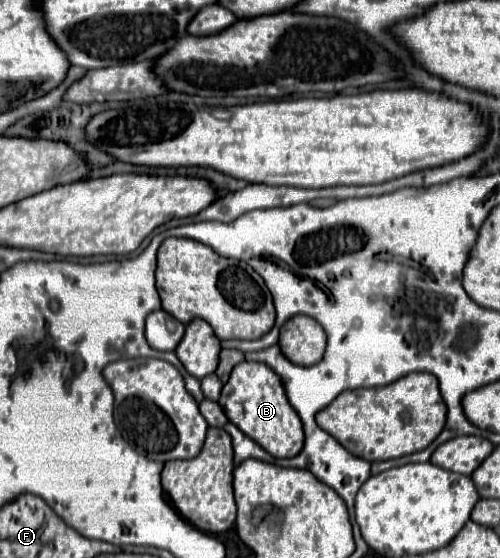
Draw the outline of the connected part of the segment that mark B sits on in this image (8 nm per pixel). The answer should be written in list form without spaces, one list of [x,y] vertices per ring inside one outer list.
[[[239,363],[231,373],[229,383],[223,385],[219,405],[231,423],[235,423],[247,437],[257,441],[273,457],[295,457],[301,453],[305,443],[303,423],[289,403],[279,375],[265,363]]]

